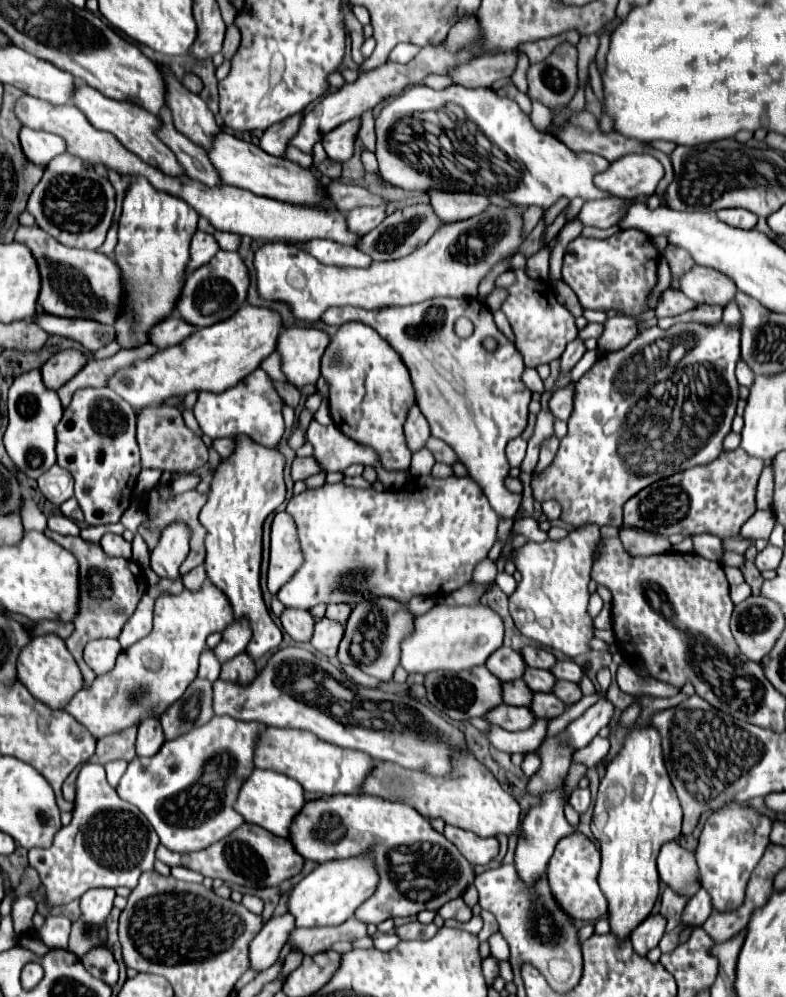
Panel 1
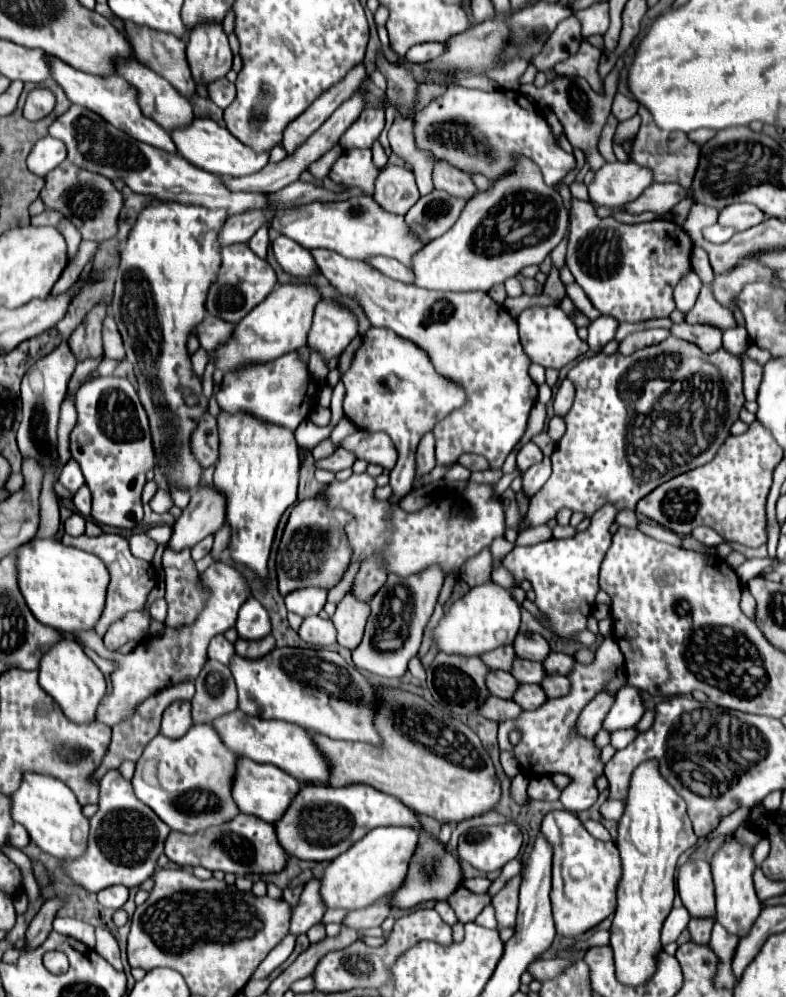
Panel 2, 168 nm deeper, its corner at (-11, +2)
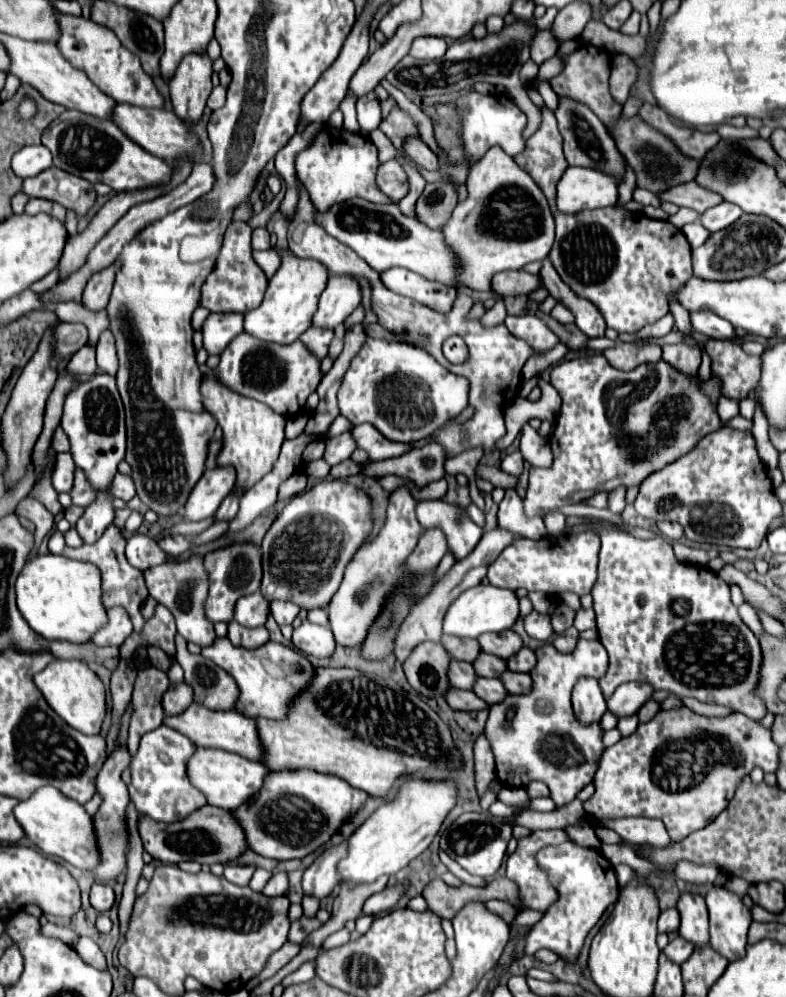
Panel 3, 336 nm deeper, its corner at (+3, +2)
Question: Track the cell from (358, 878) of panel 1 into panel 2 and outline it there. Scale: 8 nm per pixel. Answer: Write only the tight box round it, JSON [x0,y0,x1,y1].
[322,827,418,909]

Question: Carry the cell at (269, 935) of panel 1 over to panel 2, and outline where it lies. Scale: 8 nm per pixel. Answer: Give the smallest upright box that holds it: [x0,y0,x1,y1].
[290,879,326,935]

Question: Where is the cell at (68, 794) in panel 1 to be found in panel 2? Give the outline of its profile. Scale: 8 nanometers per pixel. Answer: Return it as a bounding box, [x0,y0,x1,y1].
[94,681,194,781]

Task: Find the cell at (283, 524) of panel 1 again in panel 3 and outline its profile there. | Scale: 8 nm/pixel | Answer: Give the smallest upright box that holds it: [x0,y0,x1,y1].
[262,479,370,611]

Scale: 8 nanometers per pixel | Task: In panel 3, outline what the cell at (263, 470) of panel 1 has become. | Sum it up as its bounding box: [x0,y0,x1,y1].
[200,365,286,493]

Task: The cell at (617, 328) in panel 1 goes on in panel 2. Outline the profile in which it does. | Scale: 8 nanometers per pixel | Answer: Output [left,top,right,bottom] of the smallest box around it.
[618,329,670,355]

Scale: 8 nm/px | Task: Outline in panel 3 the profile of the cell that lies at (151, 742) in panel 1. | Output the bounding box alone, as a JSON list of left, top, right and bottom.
[162,683,192,717]

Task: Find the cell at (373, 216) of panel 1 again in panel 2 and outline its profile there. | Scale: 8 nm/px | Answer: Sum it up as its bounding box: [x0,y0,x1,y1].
[374,165,420,215]

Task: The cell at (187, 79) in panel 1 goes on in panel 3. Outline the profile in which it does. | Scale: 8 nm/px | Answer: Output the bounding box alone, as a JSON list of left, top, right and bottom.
[208,85,226,111]

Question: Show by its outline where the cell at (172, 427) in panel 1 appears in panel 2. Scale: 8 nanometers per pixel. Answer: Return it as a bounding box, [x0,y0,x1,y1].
[192,413,220,467]

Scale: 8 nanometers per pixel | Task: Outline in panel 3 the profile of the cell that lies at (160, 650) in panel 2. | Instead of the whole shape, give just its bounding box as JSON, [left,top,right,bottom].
[204,545,262,623]

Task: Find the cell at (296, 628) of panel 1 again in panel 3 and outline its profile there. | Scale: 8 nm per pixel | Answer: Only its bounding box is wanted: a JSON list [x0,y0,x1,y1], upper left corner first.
[292,619,334,657]

